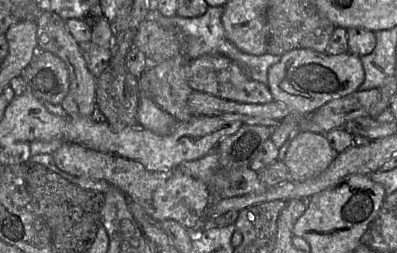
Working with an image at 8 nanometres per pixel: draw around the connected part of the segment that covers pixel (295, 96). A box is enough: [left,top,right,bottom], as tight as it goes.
[267,48,364,148]

